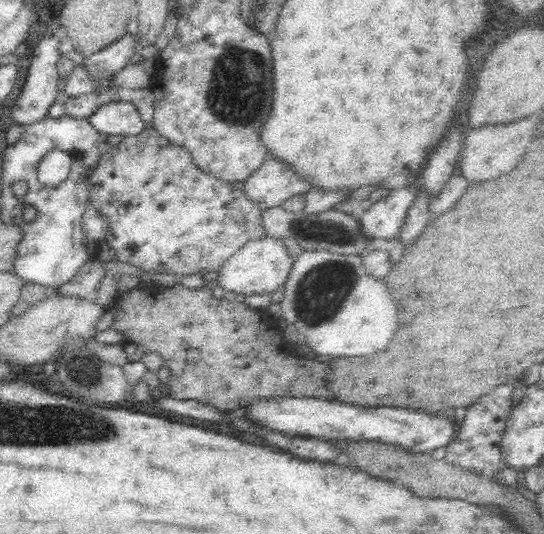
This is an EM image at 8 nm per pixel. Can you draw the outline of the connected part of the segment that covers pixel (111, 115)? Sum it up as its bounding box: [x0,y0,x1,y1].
[88,101,147,137]

